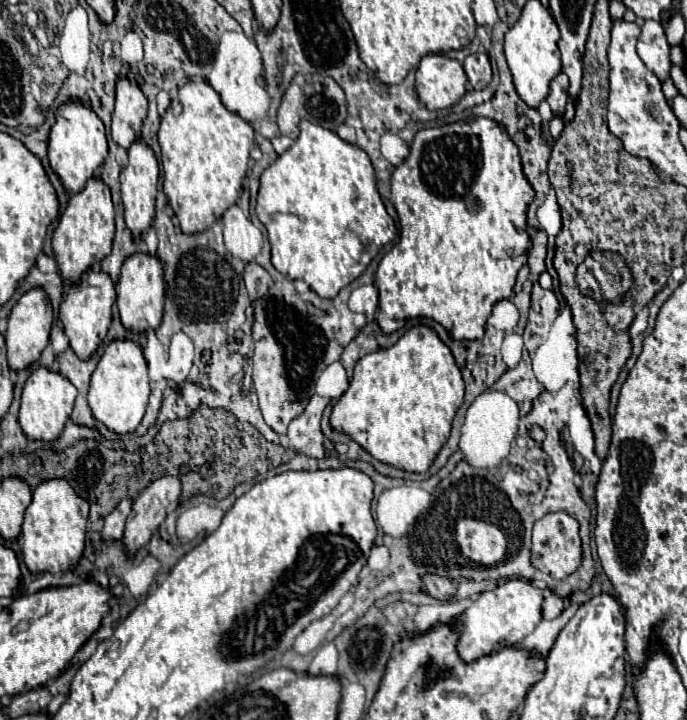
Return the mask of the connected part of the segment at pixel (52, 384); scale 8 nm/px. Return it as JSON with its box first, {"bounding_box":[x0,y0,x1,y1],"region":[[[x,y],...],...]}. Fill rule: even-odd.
{"bounding_box":[19,365,77,441],"region":[[[39,365],[35,371],[31,371],[31,375],[27,377],[25,387],[23,387],[21,413],[19,413],[19,423],[21,423],[21,429],[25,431],[25,435],[29,435],[33,439],[43,439],[43,441],[57,439],[59,433],[63,431],[65,421],[71,415],[75,397],[77,397],[77,389],[63,373],[43,367],[43,365]]]}

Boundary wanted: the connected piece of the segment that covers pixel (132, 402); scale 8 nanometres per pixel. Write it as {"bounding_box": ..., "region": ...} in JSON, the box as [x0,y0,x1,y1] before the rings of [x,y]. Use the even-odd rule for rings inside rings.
{"bounding_box":[89,339,149,433],"region":[[[135,339],[111,341],[105,347],[91,375],[89,405],[93,415],[115,433],[129,433],[135,431],[135,427],[141,423],[147,409],[147,399],[149,399],[149,375],[141,345]]]}

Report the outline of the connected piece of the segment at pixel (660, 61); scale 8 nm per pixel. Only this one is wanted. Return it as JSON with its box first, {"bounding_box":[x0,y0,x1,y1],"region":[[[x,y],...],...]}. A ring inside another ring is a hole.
{"bounding_box":[637,21,671,81],"region":[[[645,21],[641,29],[641,37],[637,43],[637,53],[643,63],[663,81],[669,75],[671,59],[669,59],[669,43],[665,37],[665,29],[657,21]]]}

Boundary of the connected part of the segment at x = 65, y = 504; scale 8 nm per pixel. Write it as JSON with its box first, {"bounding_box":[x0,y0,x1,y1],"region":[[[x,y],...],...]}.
{"bounding_box":[23,479,89,577],"region":[[[49,479],[35,487],[33,499],[25,511],[23,521],[23,561],[33,573],[51,571],[61,577],[65,569],[71,569],[83,555],[87,533],[89,503],[75,495],[75,489],[67,479]]]}

